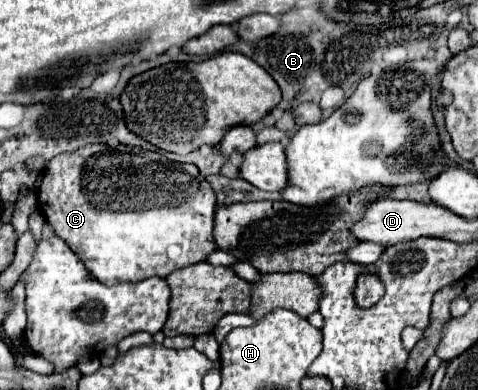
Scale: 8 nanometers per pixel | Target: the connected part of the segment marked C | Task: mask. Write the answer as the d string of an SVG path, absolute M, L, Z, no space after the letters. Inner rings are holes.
M84 145L74 153L60 153L54 159L50 159L42 175L44 175L42 185L38 187L38 207L40 207L40 211L44 213L46 221L52 225L54 233L78 255L78 259L84 261L90 275L104 285L118 285L122 281L142 281L142 279L148 279L148 277L166 277L176 269L182 269L182 267L188 267L192 263L204 261L208 253L216 251L216 245L214 245L214 239L212 239L212 221L214 221L214 211L216 211L214 191L212 191L210 183L200 175L200 171L194 165L174 163L174 161L168 161L166 157L162 157L160 153L144 151L140 147L120 145L118 149L112 149L108 145ZM174 191L184 191L184 193L180 197L174 197Z

